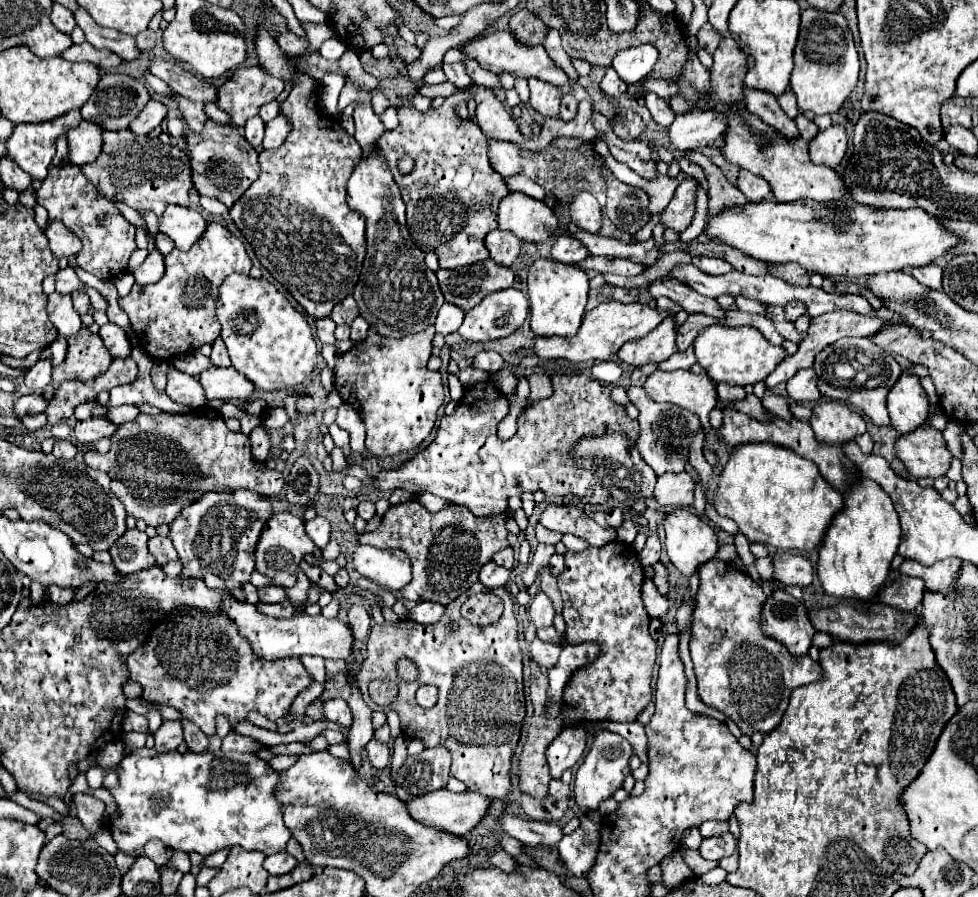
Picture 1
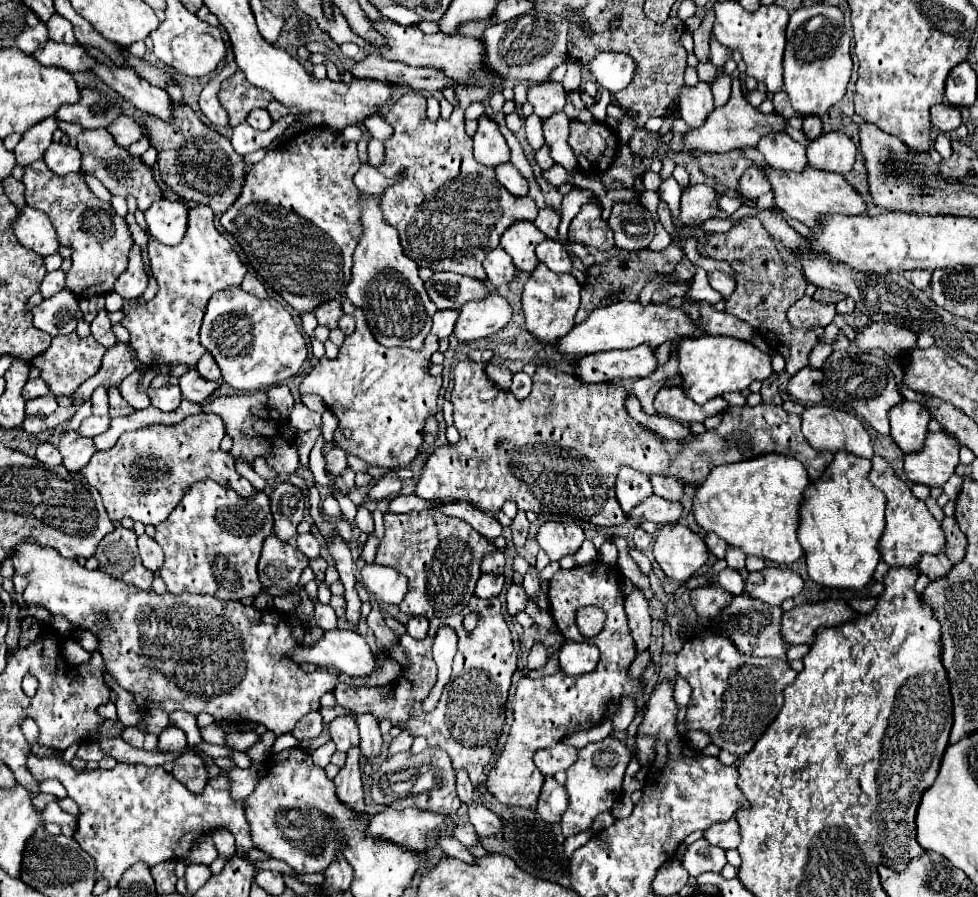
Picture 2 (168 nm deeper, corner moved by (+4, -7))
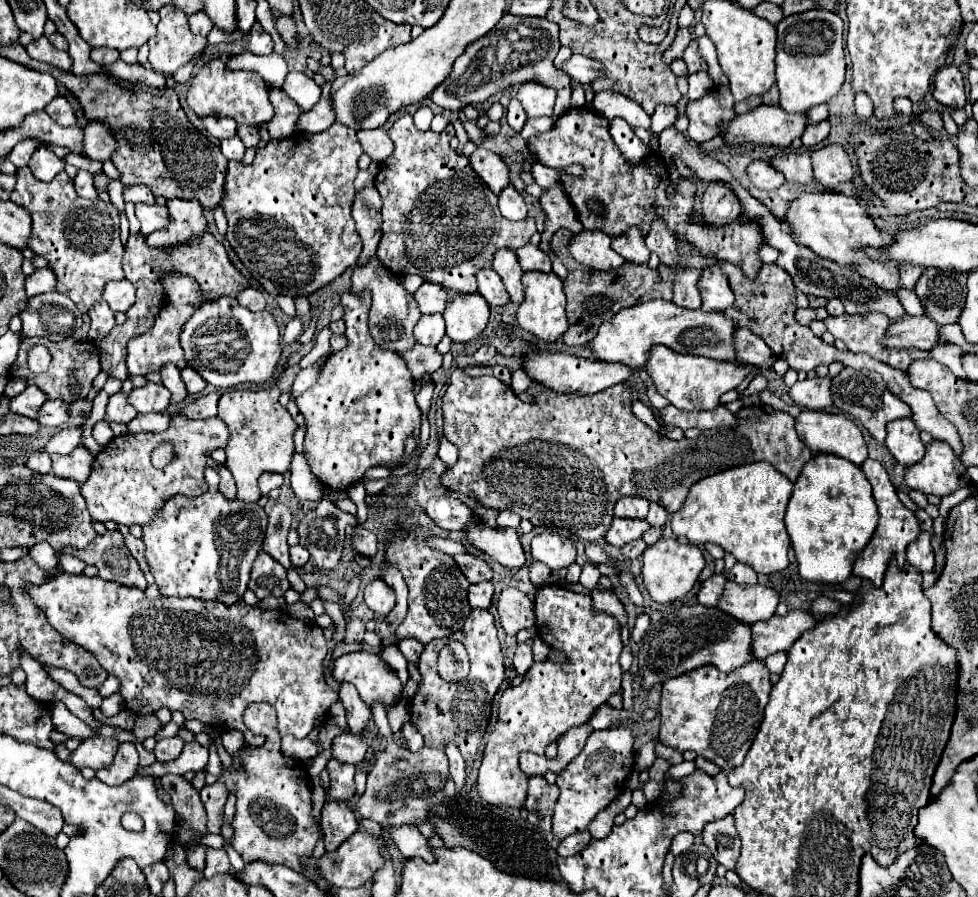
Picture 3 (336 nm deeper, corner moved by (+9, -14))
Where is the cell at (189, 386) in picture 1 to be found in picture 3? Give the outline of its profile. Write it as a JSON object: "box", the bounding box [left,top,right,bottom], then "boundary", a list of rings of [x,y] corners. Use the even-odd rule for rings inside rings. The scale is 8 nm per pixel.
{"box":[129,384,171,414],"boundary":[[[147,384],[143,388],[133,388],[129,394],[129,404],[139,412],[139,414],[165,414],[169,410],[169,398],[171,392],[167,392],[165,386],[161,384]]]}

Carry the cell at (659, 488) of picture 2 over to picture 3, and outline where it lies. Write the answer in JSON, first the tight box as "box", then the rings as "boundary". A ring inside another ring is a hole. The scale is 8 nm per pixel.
{"box":[647,502,669,526],"boundary":[[[651,502],[651,506],[649,506],[649,514],[647,514],[647,522],[653,524],[653,526],[665,526],[667,518],[669,518],[667,508],[661,506],[661,504],[657,504],[657,502]]]}

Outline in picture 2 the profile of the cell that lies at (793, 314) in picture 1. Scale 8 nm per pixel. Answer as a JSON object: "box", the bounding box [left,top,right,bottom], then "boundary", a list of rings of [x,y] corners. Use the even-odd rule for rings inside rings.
{"box":[788,297,836,329],"boundary":[[[802,297],[798,299],[790,309],[788,309],[788,321],[794,327],[804,327],[804,329],[814,329],[814,327],[826,327],[832,323],[836,317],[836,309],[830,303],[818,303],[812,297]]]}

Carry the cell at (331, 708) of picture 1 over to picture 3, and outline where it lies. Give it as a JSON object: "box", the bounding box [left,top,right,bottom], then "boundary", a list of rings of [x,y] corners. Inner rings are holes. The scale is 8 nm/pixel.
{"box":[331,732,369,766],"boundary":[[[343,732],[333,740],[331,752],[333,752],[333,758],[337,758],[339,762],[357,766],[365,758],[367,748],[369,746],[363,736],[351,736],[351,732]]]}

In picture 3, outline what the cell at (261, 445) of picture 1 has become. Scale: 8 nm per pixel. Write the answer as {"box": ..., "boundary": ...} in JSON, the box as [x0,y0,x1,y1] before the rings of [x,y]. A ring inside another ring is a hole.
{"box":[259,474,283,496],"boundary":[[[263,474],[259,478],[259,490],[267,496],[273,488],[279,488],[283,484],[283,476],[281,474]]]}

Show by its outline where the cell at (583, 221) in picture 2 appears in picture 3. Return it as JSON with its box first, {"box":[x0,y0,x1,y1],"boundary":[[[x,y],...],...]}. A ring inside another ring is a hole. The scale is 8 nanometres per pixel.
{"box":[569,230,625,270],"boundary":[[[587,230],[573,234],[569,238],[571,256],[595,270],[611,270],[619,268],[625,260],[611,248],[611,238],[599,230]]]}

